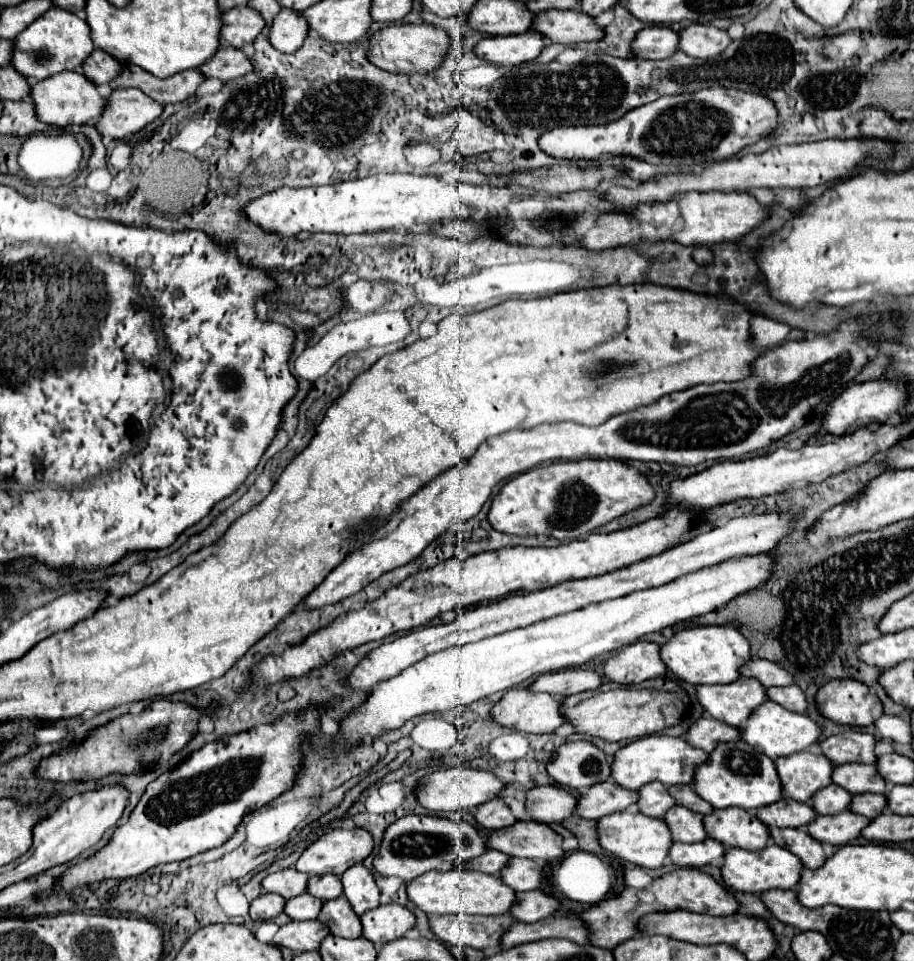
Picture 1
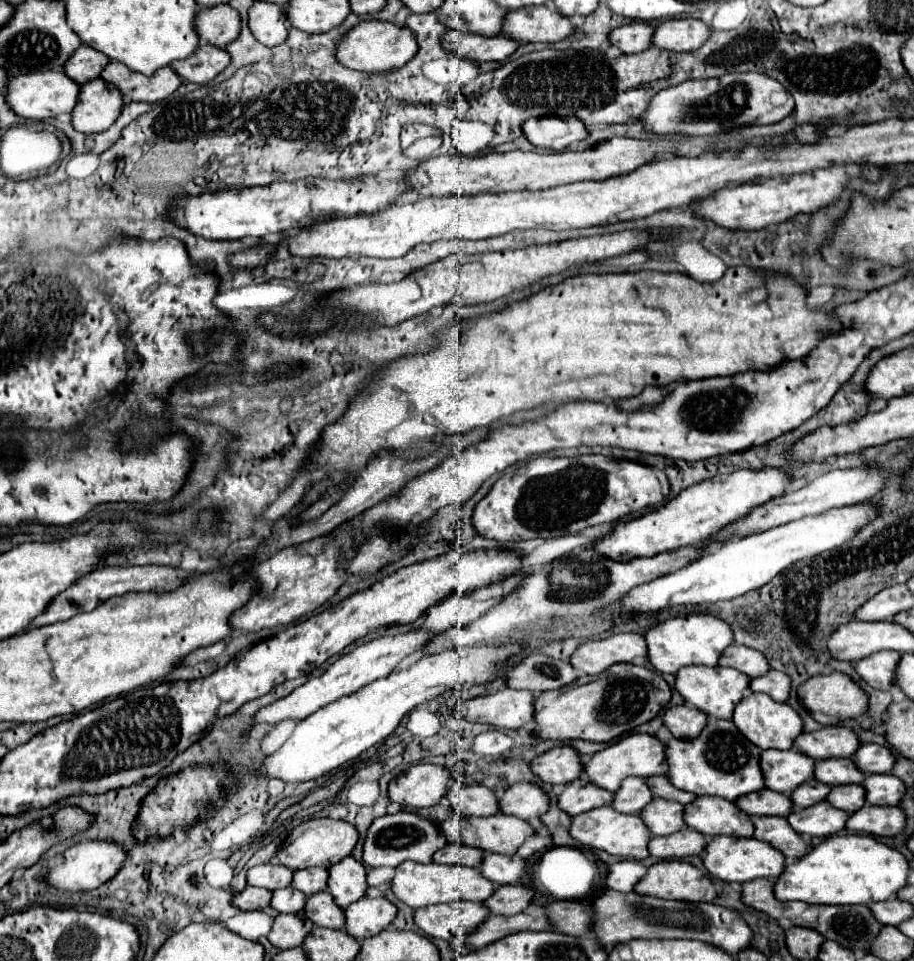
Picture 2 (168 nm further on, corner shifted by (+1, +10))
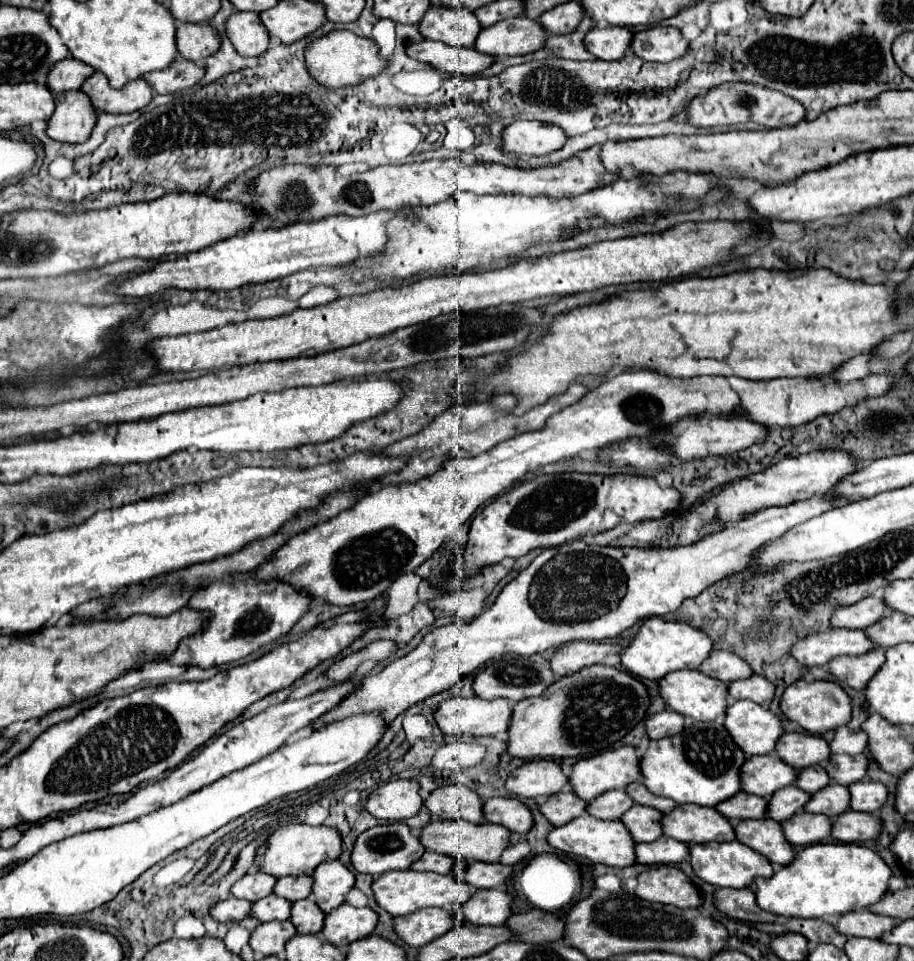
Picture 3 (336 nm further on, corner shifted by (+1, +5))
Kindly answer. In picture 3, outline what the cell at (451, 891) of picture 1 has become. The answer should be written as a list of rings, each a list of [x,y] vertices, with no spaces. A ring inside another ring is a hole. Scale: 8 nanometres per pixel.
[[[415,870],[385,872],[371,884],[371,890],[373,890],[375,902],[385,912],[389,912],[393,918],[411,914],[411,912],[427,908],[427,906],[437,906],[437,908],[451,910],[453,904],[463,904],[473,894],[473,888],[459,882],[455,876],[443,876],[443,874],[435,874],[435,872],[415,872]]]

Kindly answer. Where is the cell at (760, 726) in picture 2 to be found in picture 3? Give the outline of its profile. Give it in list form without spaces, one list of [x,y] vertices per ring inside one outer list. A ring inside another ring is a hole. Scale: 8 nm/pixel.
[[[737,700],[725,712],[725,728],[745,756],[773,754],[775,742],[783,734],[781,720],[761,704]]]

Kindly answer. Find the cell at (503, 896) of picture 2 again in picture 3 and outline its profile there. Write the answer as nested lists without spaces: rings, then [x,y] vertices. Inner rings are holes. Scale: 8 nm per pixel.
[[[475,890],[473,896],[457,908],[459,920],[477,926],[503,926],[511,916],[511,894],[505,890]]]

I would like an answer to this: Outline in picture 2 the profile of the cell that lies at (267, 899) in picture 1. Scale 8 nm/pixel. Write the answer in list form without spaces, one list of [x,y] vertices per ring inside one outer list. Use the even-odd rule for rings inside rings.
[[[245,887],[245,891],[241,891],[231,903],[235,907],[239,907],[241,911],[251,911],[251,909],[265,909],[269,907],[269,899],[271,899],[271,891],[259,889],[259,887]]]

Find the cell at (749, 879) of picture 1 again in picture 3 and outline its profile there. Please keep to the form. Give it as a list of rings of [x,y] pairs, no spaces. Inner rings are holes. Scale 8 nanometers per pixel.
[[[733,840],[733,842],[707,842],[707,844],[693,844],[689,846],[691,854],[691,868],[697,878],[711,886],[719,888],[747,888],[753,884],[753,878],[773,876],[773,866],[765,856],[753,852],[749,846]]]

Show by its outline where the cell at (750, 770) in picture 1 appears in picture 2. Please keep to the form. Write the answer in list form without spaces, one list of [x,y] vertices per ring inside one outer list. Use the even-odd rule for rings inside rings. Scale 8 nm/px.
[[[707,719],[705,729],[697,739],[669,739],[667,747],[667,763],[669,763],[669,781],[695,795],[717,795],[727,801],[737,801],[741,795],[765,789],[765,777],[759,767],[761,749],[753,747],[749,739],[745,739],[733,721],[725,719]]]

